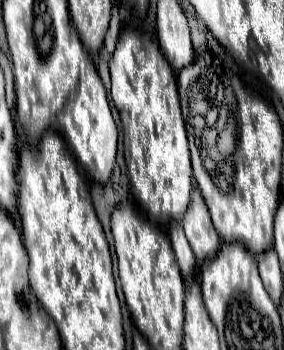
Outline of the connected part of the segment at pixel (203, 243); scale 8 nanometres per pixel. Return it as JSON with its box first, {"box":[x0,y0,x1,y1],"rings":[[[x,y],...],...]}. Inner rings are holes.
{"box":[182,189,220,263],"rings":[[[198,189],[192,191],[192,201],[182,219],[182,225],[198,263],[212,259],[218,253],[220,237],[210,223],[210,213],[206,211],[206,203],[202,203],[202,195],[198,195]]]}

